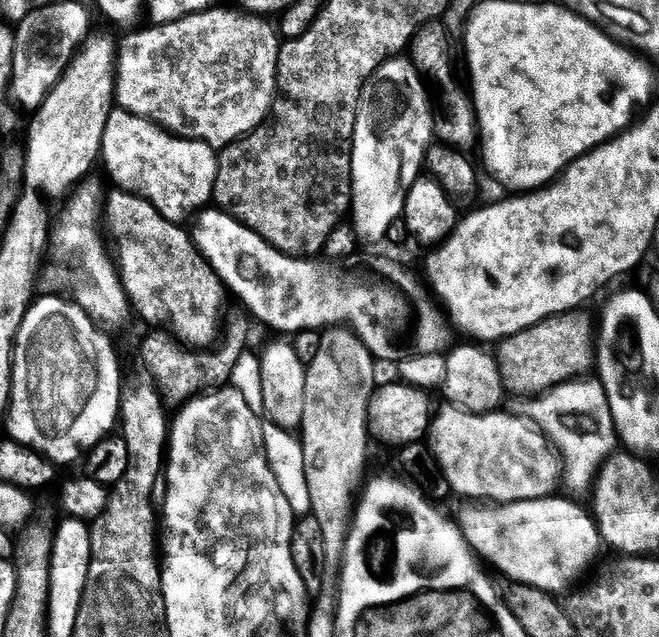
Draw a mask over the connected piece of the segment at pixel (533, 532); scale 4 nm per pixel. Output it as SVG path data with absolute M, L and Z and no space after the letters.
M523 500L513 504L468 506L458 515L460 532L481 561L493 564L509 581L561 594L592 563L602 549L600 529L591 515L568 500Z

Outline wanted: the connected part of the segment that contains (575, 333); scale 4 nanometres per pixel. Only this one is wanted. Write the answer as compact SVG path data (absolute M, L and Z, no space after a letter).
M573 310L535 324L499 343L496 350L505 391L534 398L546 394L567 381L579 379L596 362L594 320L584 310Z

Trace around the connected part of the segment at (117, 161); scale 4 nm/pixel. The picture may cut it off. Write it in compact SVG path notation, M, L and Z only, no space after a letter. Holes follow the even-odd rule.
M114 110L109 114L107 129L104 132L101 148L102 162L119 191L127 192L149 201L164 219L177 225L184 220L193 219L213 201L215 181L208 175L208 170L194 170L194 176L184 172L164 172L164 164L152 156L140 152L140 132L148 132L146 118L136 116L123 110ZM158 184L158 186L154 186Z

